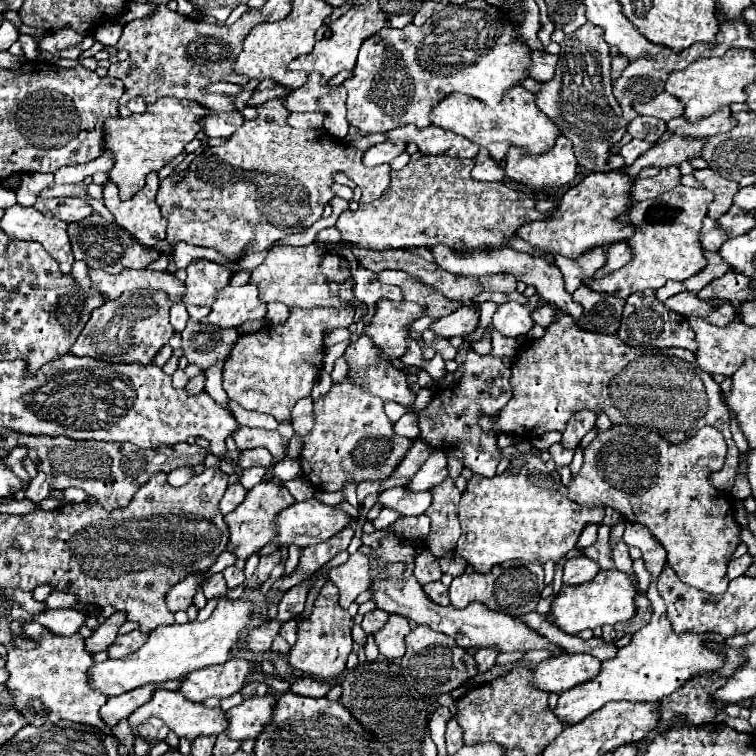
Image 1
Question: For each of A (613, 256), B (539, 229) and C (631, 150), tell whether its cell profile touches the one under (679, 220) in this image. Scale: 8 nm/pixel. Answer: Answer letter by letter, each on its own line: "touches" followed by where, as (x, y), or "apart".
A: touches (620, 267)
B: touches (626, 224)
C: apart

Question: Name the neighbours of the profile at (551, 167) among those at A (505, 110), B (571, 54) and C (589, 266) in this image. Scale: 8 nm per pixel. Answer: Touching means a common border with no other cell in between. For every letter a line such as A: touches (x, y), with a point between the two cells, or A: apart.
A: touches (528, 151)
B: touches (572, 148)
C: apart

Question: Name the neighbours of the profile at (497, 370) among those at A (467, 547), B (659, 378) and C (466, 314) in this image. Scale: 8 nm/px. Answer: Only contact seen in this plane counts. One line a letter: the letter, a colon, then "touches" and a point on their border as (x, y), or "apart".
A: touches (484, 475)
B: touches (511, 396)
C: apart

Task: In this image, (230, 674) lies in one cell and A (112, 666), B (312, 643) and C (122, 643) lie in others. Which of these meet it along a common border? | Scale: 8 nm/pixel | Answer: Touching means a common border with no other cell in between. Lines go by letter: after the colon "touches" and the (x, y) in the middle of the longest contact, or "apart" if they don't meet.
A: touches (205, 667)
B: apart
C: apart

